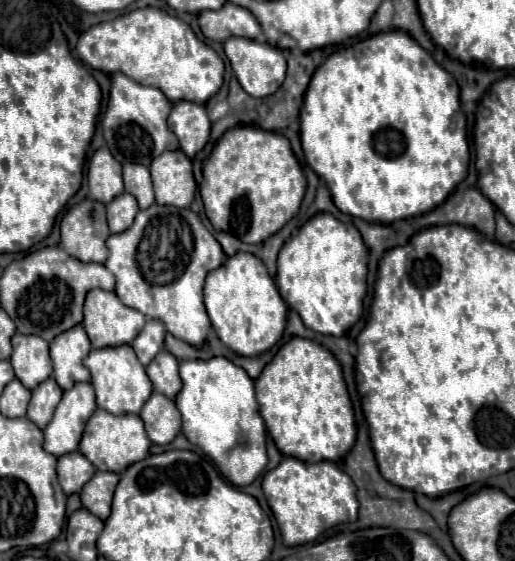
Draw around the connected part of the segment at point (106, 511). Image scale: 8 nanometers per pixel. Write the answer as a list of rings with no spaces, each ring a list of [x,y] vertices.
[[[97,471],[95,477],[81,491],[83,507],[105,521],[111,515],[111,501],[113,501],[113,493],[115,493],[117,483],[119,483],[117,473]]]

